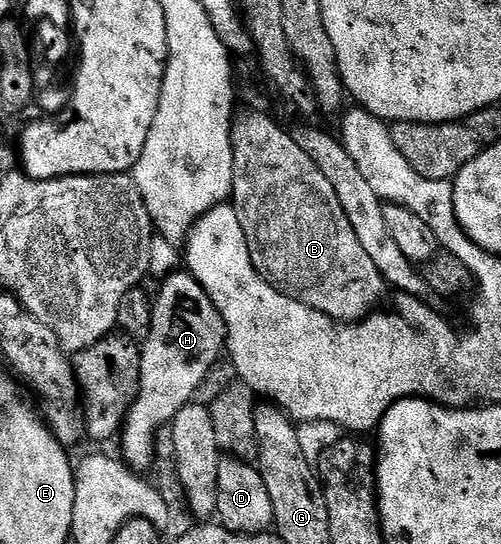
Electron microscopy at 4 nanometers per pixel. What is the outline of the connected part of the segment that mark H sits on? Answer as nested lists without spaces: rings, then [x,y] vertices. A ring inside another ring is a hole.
[[[176,271],[170,273],[160,282],[161,290],[153,301],[153,322],[149,336],[144,338],[141,345],[141,386],[139,395],[131,407],[131,411],[125,417],[123,432],[120,434],[123,460],[131,469],[145,471],[145,468],[153,461],[157,453],[157,432],[172,422],[173,416],[194,400],[197,388],[205,381],[205,376],[213,369],[216,363],[227,349],[227,334],[225,332],[225,320],[217,310],[213,300],[209,298],[207,291],[195,280],[188,271]]]

